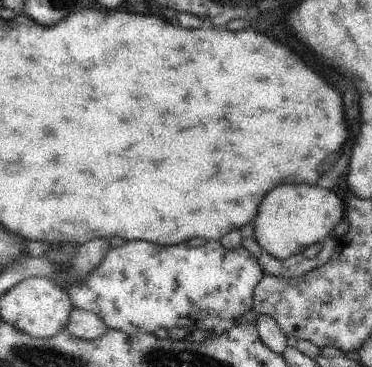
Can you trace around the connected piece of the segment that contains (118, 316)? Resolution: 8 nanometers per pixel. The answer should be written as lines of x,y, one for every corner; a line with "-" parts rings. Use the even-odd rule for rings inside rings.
191,239
179,245
161,247
149,241
129,241
121,247
113,247
101,265
85,275
81,281
65,283
55,281
71,299
75,309
95,313
108,329
119,330
129,335
152,334
159,329
195,329
209,331
216,337
225,334
253,307
253,295
257,283
263,279
263,272
258,258
251,255
242,245
237,249
227,250
219,241

